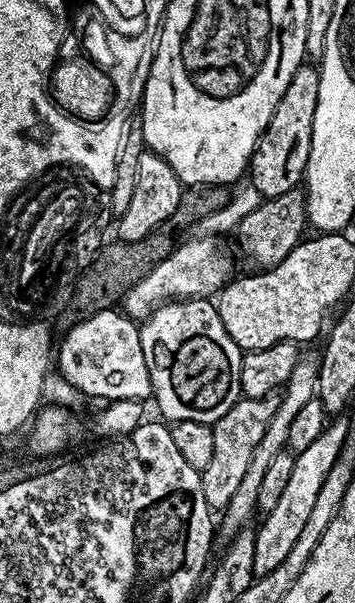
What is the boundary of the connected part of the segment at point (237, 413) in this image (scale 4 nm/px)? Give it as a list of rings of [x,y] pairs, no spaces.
[[[272,393],[260,399],[241,397],[213,425],[213,457],[209,465],[201,472],[203,476],[203,492],[205,501],[212,512],[222,512],[229,505],[233,493],[237,493],[237,485],[245,478],[245,469],[249,469],[249,461],[253,458],[253,449],[257,449],[261,437],[265,437],[265,429],[269,421],[273,421],[273,413],[277,413],[279,395]]]

